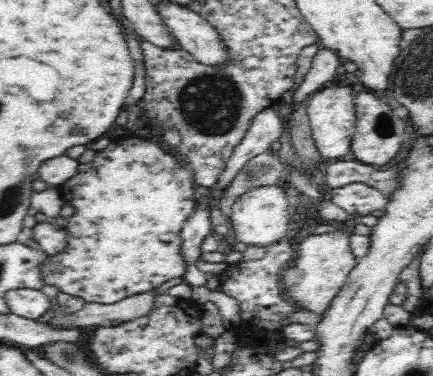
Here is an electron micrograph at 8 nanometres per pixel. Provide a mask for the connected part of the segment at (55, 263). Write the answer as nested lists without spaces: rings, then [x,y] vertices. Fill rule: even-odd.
[[[127,138],[127,142],[111,142],[105,150],[101,150],[93,162],[89,164],[81,164],[79,174],[75,178],[71,178],[69,182],[65,182],[57,187],[61,200],[65,205],[73,206],[75,214],[68,220],[68,231],[66,247],[56,255],[50,255],[45,264],[45,279],[47,285],[56,285],[61,292],[70,294],[74,297],[82,298],[86,302],[94,302],[102,305],[112,305],[120,300],[127,299],[133,295],[138,295],[147,291],[153,291],[155,288],[171,280],[171,278],[179,278],[184,276],[185,267],[183,267],[183,259],[179,253],[181,242],[181,229],[188,218],[195,213],[199,200],[195,197],[196,174],[192,169],[192,165],[188,162],[188,155],[185,155],[178,147],[163,148],[159,143],[152,142],[147,138]]]

